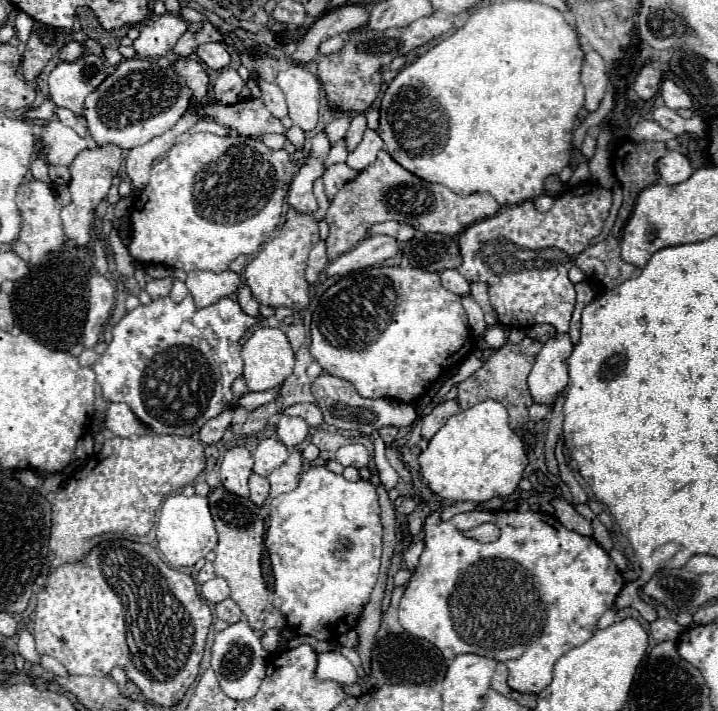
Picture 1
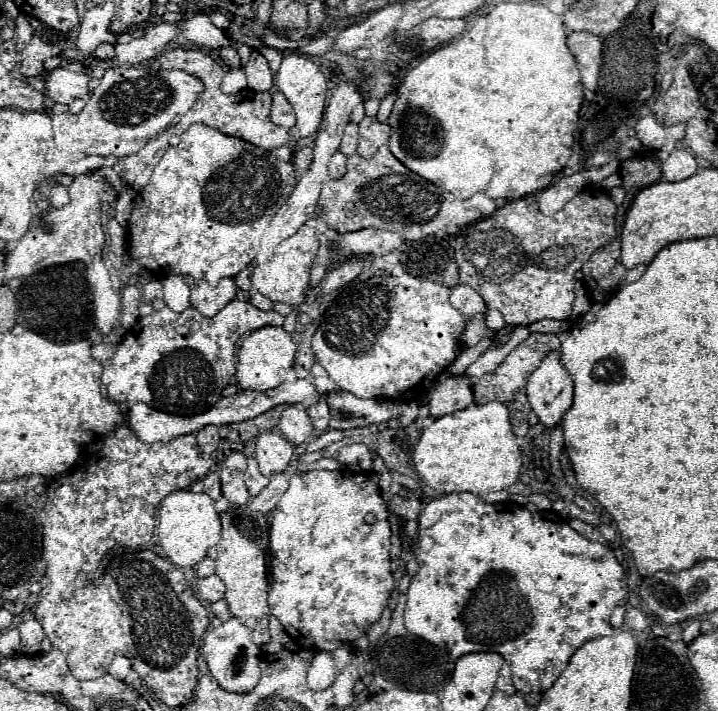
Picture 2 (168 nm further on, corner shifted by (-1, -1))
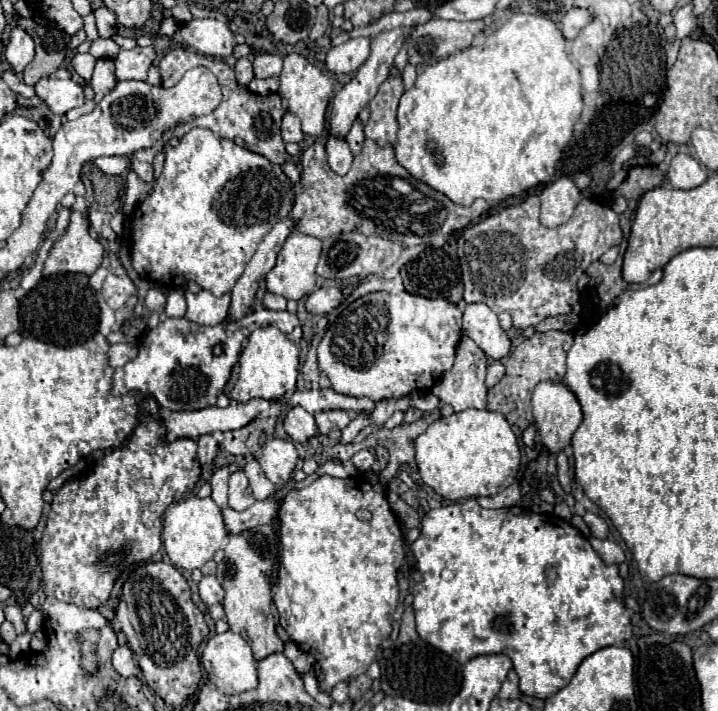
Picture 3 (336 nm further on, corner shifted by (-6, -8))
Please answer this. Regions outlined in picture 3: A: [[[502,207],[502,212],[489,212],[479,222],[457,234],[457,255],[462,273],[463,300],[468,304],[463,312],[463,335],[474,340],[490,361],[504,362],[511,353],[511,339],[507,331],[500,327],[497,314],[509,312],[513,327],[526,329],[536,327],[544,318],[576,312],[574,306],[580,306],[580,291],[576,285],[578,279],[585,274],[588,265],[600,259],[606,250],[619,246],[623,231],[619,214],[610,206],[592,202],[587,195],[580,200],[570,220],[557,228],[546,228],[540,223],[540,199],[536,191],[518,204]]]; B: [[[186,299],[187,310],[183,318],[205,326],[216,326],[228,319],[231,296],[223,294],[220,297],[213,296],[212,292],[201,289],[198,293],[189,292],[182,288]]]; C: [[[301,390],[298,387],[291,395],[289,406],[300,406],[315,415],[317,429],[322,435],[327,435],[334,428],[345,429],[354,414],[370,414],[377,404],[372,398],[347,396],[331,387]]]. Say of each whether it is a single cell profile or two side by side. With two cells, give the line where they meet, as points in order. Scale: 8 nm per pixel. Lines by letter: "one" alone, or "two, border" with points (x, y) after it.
A: two, border (468, 304), (475, 302), (485, 303), (496, 315)
B: one
C: two, border (314, 414), (318, 411), (330, 409), (345, 409), (353, 414)

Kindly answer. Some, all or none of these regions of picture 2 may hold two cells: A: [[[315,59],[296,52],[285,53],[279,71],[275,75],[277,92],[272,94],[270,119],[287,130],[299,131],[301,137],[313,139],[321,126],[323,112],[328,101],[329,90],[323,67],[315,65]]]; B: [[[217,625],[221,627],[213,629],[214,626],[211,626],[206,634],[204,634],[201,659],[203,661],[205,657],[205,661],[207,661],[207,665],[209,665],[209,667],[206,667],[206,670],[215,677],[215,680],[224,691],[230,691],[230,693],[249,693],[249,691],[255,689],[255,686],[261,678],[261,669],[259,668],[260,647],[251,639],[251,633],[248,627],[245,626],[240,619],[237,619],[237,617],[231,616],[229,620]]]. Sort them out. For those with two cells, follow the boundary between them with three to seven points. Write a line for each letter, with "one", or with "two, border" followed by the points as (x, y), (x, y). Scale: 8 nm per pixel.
A: two, border (278, 89), (292, 107), (295, 118), (293, 128)
B: one

